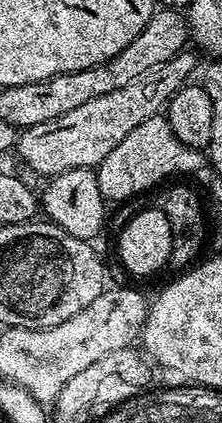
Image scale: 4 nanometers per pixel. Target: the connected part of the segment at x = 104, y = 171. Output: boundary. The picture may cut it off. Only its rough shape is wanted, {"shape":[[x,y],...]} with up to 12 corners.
{"shape":[[165,114],[98,164],[100,193],[130,199],[204,167]]}

